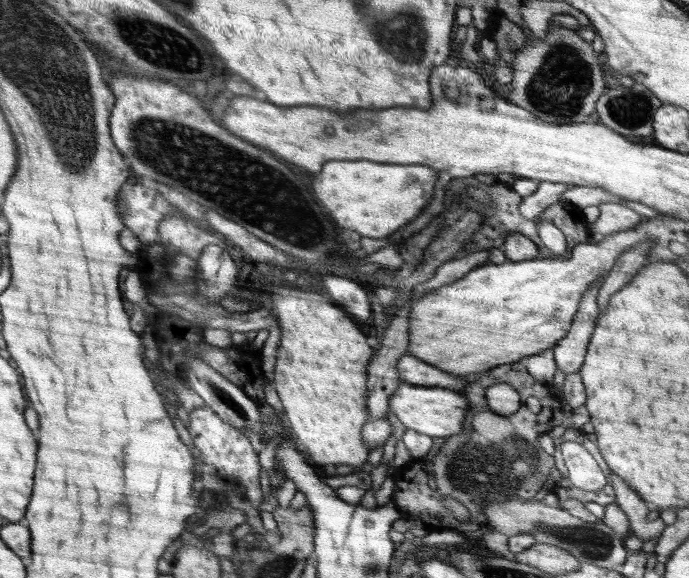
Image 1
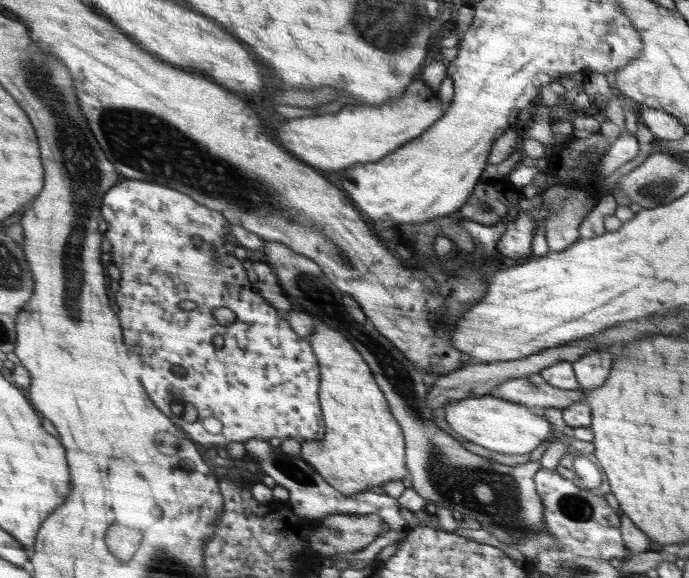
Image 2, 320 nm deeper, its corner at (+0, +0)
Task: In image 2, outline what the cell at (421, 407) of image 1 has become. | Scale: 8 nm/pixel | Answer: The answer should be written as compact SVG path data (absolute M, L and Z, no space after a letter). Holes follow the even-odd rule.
M493 395L452 401L444 409L444 417L454 432L458 432L460 436L474 444L502 454L529 454L542 442L550 440L552 443L564 433L552 429L552 425L542 412Z

